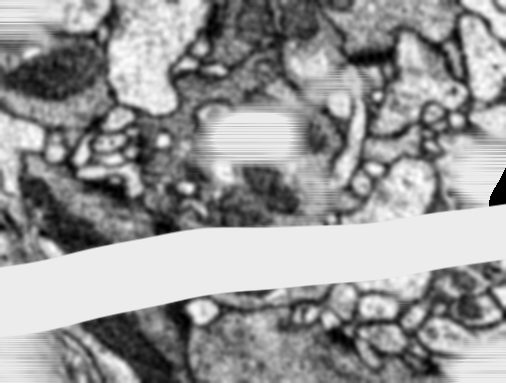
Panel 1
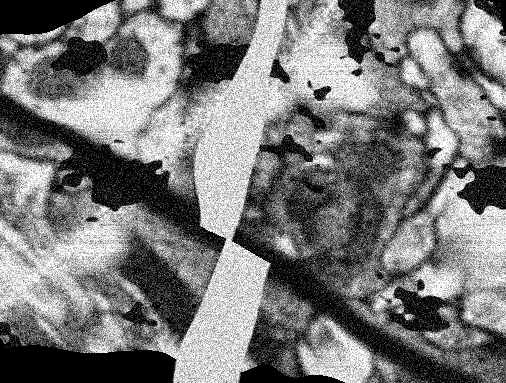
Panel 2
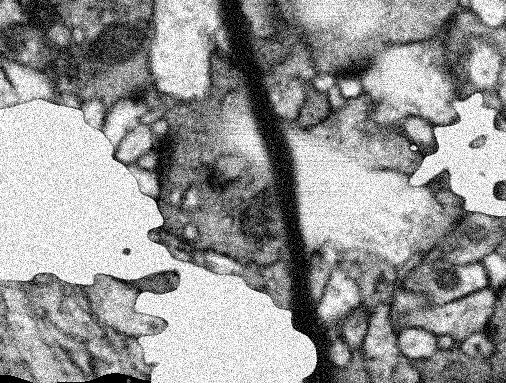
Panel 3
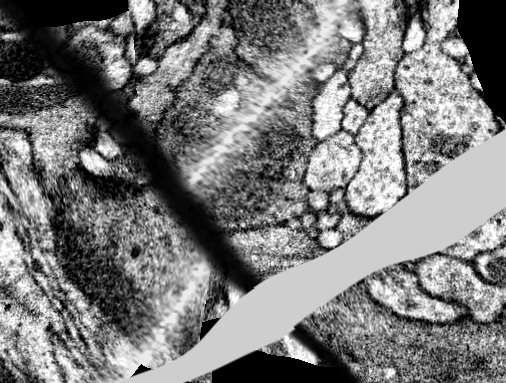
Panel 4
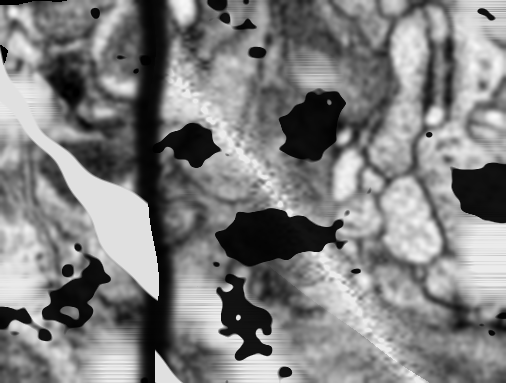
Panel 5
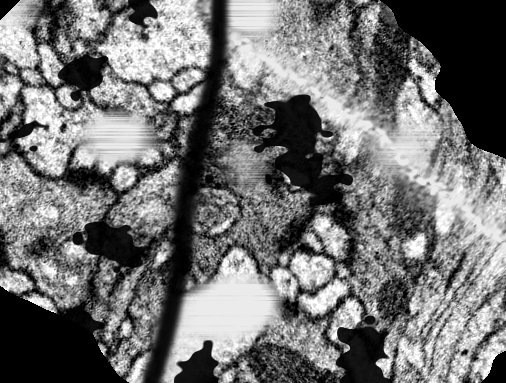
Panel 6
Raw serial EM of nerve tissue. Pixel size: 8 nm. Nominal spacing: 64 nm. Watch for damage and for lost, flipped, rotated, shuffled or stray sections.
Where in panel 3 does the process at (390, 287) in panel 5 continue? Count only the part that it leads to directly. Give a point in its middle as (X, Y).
(355, 329)

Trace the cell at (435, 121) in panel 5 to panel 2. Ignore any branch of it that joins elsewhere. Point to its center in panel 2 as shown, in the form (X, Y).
(499, 95)

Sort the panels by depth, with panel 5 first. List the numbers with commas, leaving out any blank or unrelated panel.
5, 4, 2, 1, 6, 3

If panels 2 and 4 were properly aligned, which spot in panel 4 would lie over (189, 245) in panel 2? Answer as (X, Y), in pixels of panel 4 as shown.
(156, 245)

